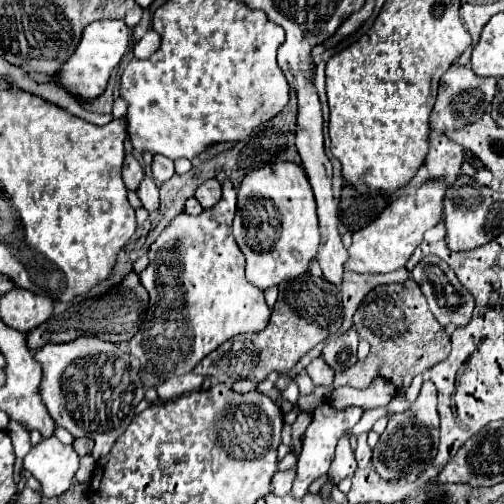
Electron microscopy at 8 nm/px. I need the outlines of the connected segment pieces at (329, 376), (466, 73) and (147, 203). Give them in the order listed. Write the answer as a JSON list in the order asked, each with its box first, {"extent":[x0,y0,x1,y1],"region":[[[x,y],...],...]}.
[{"extent":[307,357,335,385],"region":[[[317,357],[315,361],[311,361],[309,367],[307,367],[307,373],[309,373],[309,377],[313,379],[315,385],[321,385],[321,383],[329,385],[329,383],[333,383],[333,375],[335,375],[331,371],[331,367],[323,361],[323,357]]]},{"extent":[431,65,497,131],"region":[[[453,65],[439,83],[439,95],[437,95],[437,103],[433,107],[431,113],[431,129],[433,131],[449,131],[449,129],[459,129],[465,127],[467,123],[479,119],[479,115],[483,115],[485,107],[493,101],[497,91],[497,79],[487,79],[487,77],[479,77],[475,75],[471,69],[467,67],[457,67]]]},{"extent":[137,177,159,213],"region":[[[145,177],[145,179],[143,179],[137,195],[139,195],[143,207],[145,207],[149,213],[153,213],[153,211],[159,209],[159,191],[157,191],[157,185],[155,185],[155,181],[153,181],[151,177]]]}]

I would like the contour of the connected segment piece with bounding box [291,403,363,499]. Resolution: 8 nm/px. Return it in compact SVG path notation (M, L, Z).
M321 403L315 411L313 411L313 419L311 419L311 425L307 427L305 435L303 435L303 447L301 447L301 455L299 455L299 463L297 463L297 477L295 477L295 483L293 483L293 489L291 489L291 495L295 499L301 499L305 493L307 493L307 487L329 473L329 467L331 467L331 461L333 461L333 455L335 455L335 447L337 447L337 441L343 437L343 433L347 429L351 429L359 419L361 419L363 411L361 409L347 409L347 411L335 411L329 403Z

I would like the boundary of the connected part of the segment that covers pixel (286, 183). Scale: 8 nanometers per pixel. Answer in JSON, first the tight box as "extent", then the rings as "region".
{"extent":[233,163,319,291],"region":[[[271,163],[261,169],[255,169],[243,179],[243,183],[237,189],[237,215],[233,221],[233,235],[241,249],[241,253],[247,259],[245,275],[247,281],[261,291],[279,285],[289,279],[297,279],[301,275],[309,273],[311,263],[319,255],[319,225],[317,225],[317,207],[313,199],[311,185],[307,181],[305,171],[295,163]]]}

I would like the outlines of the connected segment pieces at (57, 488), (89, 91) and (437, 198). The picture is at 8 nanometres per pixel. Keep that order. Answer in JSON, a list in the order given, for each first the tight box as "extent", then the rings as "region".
[{"extent":[23,437,79,497],"region":[[[57,437],[41,439],[23,459],[23,469],[41,483],[45,497],[61,497],[73,485],[79,457],[73,445],[63,445]]]},{"extent":[55,21,131,99],"region":[[[95,21],[83,29],[79,47],[55,73],[55,83],[73,97],[97,99],[105,91],[111,71],[119,65],[129,47],[131,47],[131,29],[123,21]]]},{"extent":[347,179,449,273],"region":[[[429,179],[417,187],[415,193],[405,193],[389,203],[371,225],[353,235],[347,269],[353,273],[389,273],[403,267],[413,249],[417,249],[423,241],[425,231],[443,221],[443,195],[447,187],[449,183],[445,179]]]}]

